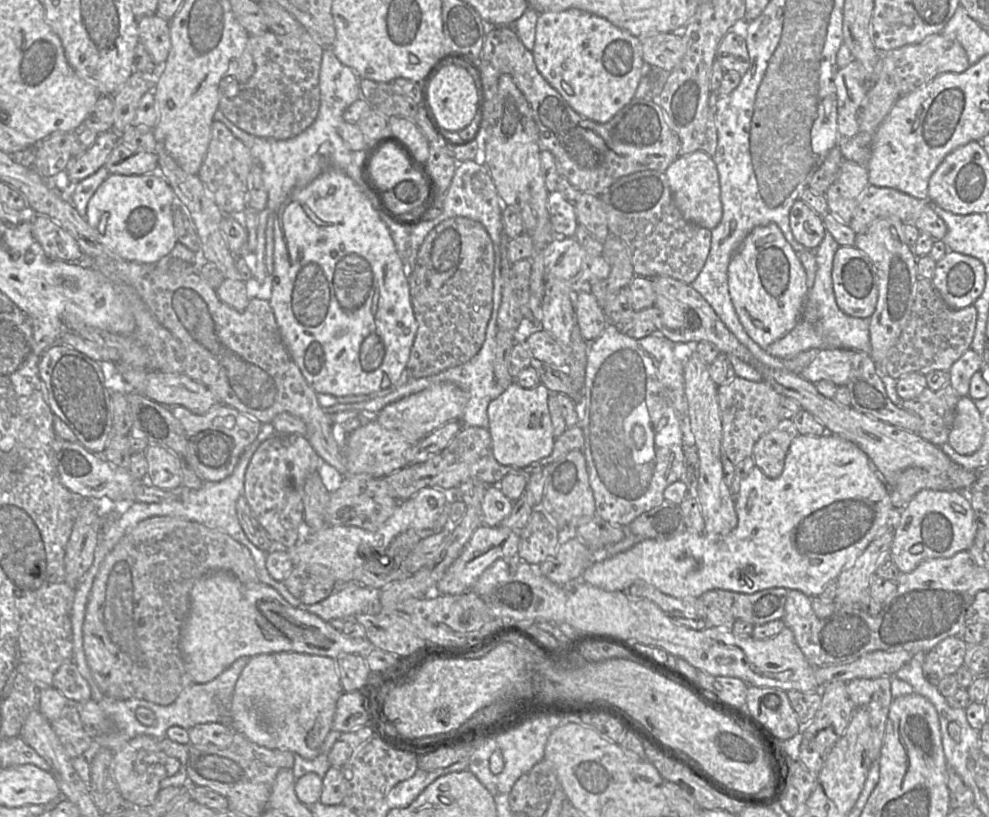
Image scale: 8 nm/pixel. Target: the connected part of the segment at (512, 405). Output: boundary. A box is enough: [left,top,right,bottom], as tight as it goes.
[487,382,554,467]

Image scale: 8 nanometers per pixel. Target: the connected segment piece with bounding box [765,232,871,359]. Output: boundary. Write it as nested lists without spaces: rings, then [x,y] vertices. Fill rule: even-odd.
[[[826,232],[820,245],[814,250],[817,262],[817,271],[808,297],[812,299],[818,309],[818,323],[813,326],[810,322],[800,321],[796,327],[785,336],[770,344],[765,351],[780,359],[791,359],[801,352],[812,348],[836,349],[845,348],[869,353],[870,351],[870,318],[857,318],[844,313],[837,305],[832,282],[832,265],[839,245],[833,237]]]

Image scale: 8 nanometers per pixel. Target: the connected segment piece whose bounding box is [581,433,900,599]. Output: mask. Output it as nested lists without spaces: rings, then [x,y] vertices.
[[[824,433],[821,436],[798,435],[790,444],[781,475],[775,479],[768,478],[758,467],[754,467],[740,483],[739,491],[735,496],[735,511],[738,518],[737,526],[726,536],[707,536],[704,533],[691,532],[686,529],[683,533],[668,540],[641,539],[627,551],[596,559],[584,570],[581,580],[606,591],[623,591],[628,581],[641,579],[662,593],[680,599],[700,597],[705,592],[714,589],[754,594],[769,588],[798,590],[809,598],[819,597],[826,586],[835,581],[873,540],[887,532],[889,527],[896,528],[900,510],[892,507],[889,487],[869,457],[854,443],[835,434]]]

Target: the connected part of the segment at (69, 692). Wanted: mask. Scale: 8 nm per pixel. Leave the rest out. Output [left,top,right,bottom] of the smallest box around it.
[53,661,91,703]

